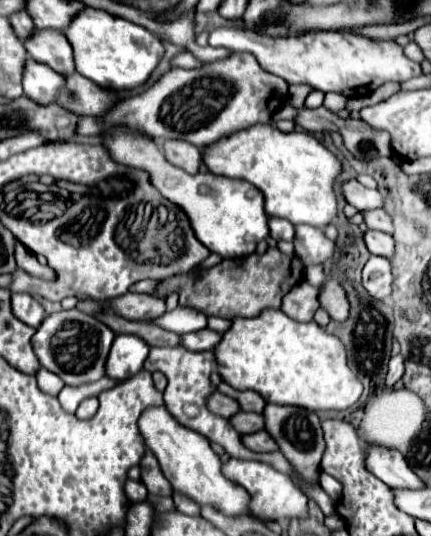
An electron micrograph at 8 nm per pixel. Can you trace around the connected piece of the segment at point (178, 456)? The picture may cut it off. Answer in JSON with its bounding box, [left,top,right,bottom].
[139,406,254,517]

